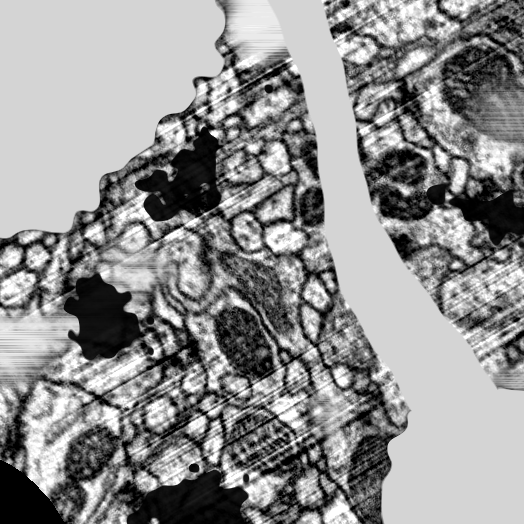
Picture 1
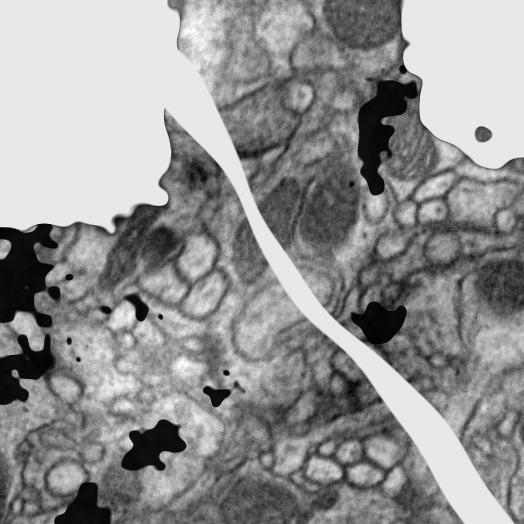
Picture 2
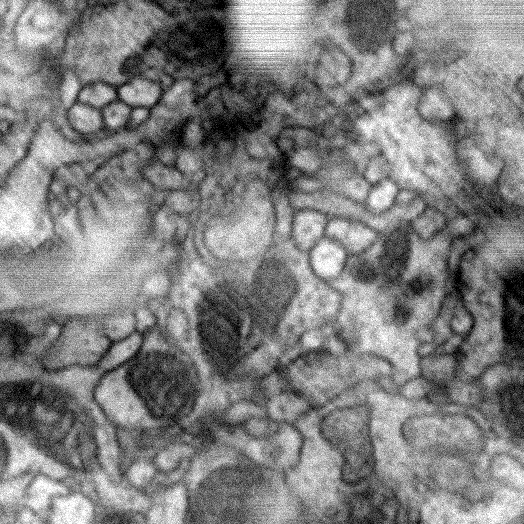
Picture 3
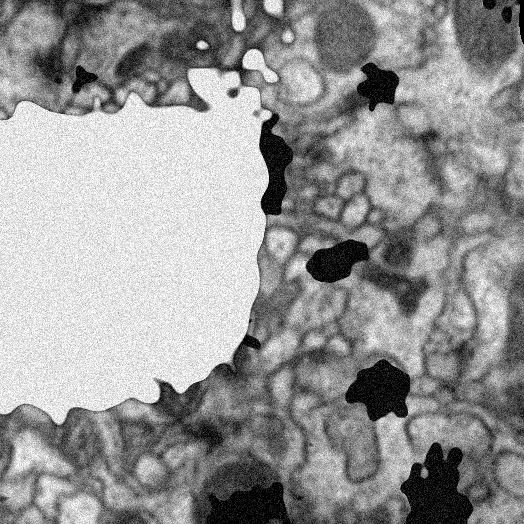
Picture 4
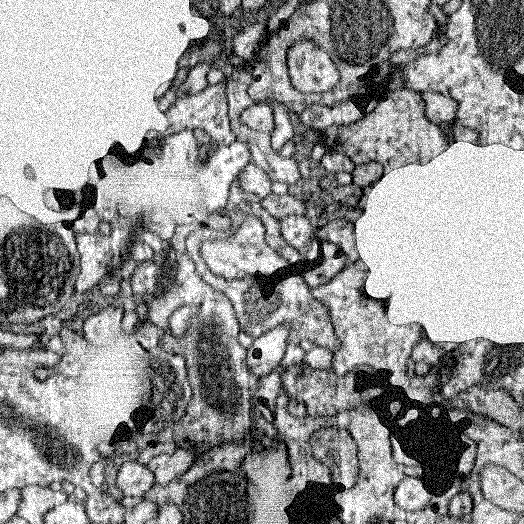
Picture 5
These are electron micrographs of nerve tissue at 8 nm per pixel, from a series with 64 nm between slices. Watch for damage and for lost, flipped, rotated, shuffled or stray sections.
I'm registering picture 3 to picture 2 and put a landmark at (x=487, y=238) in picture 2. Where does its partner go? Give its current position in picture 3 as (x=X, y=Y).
(x=63, y=309)

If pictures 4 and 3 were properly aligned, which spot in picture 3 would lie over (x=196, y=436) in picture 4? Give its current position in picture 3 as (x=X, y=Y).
(x=191, y=438)

